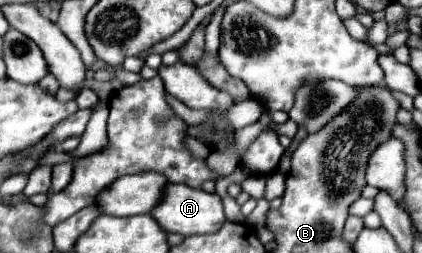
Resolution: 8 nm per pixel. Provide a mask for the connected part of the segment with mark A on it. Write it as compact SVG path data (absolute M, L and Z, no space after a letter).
M182 184L166 186L164 198L158 204L158 210L152 210L152 216L166 232L178 232L182 236L214 234L222 228L222 222L226 220L222 198L218 194L210 194L210 192L204 192L202 188L190 188Z

